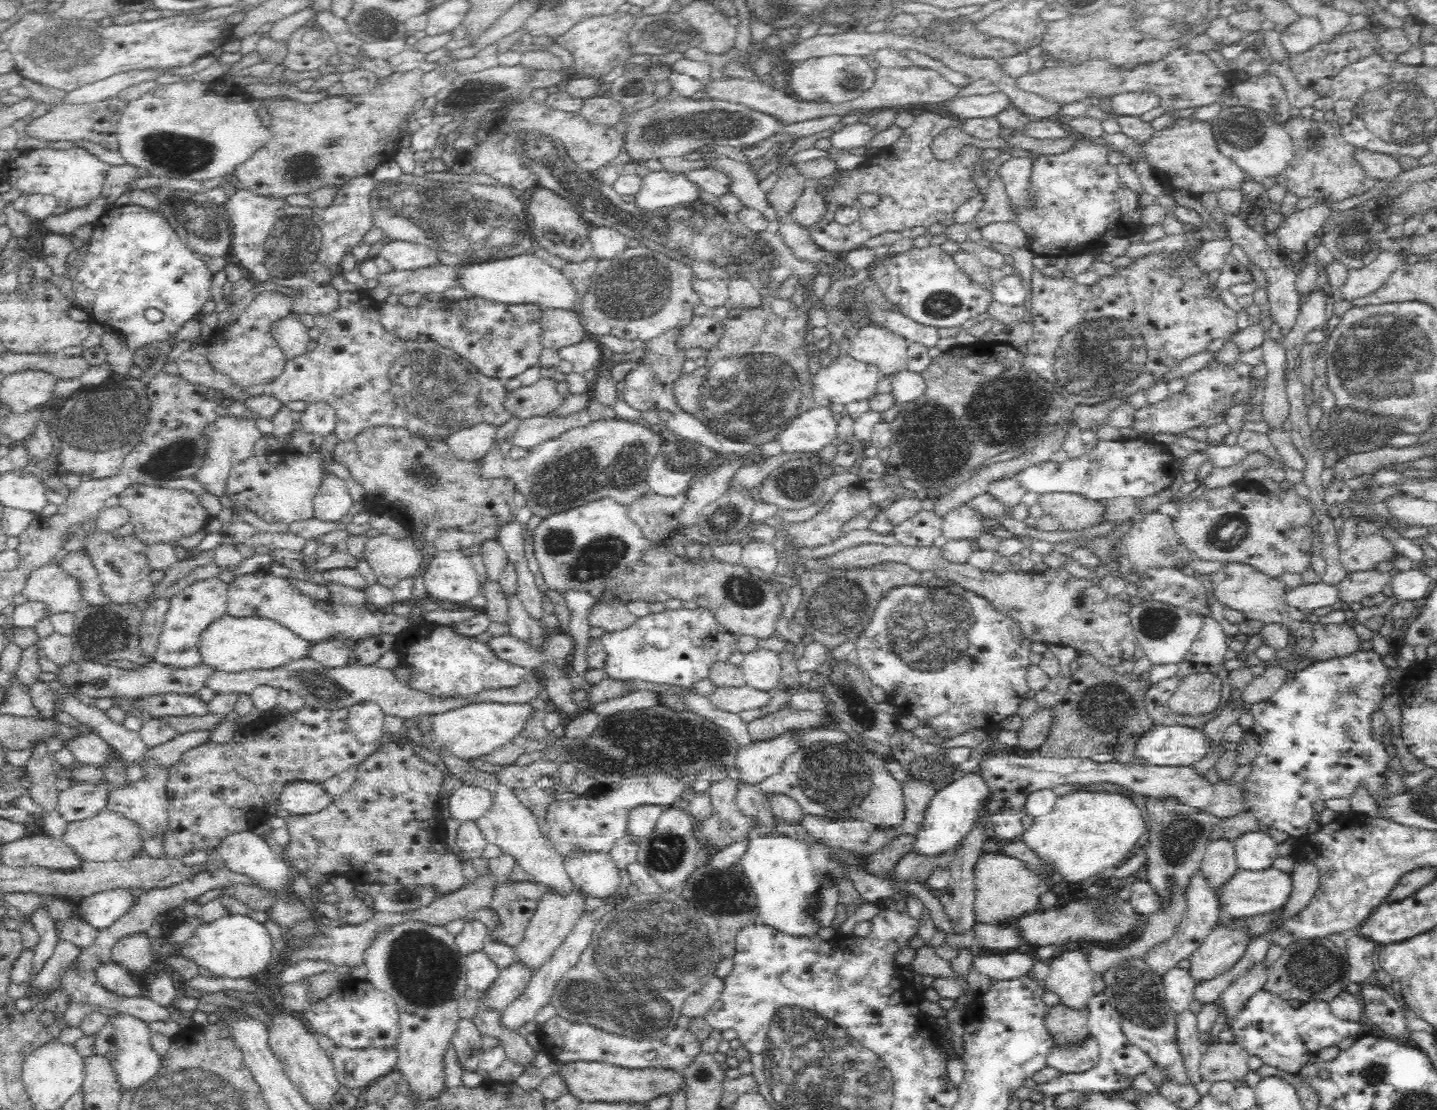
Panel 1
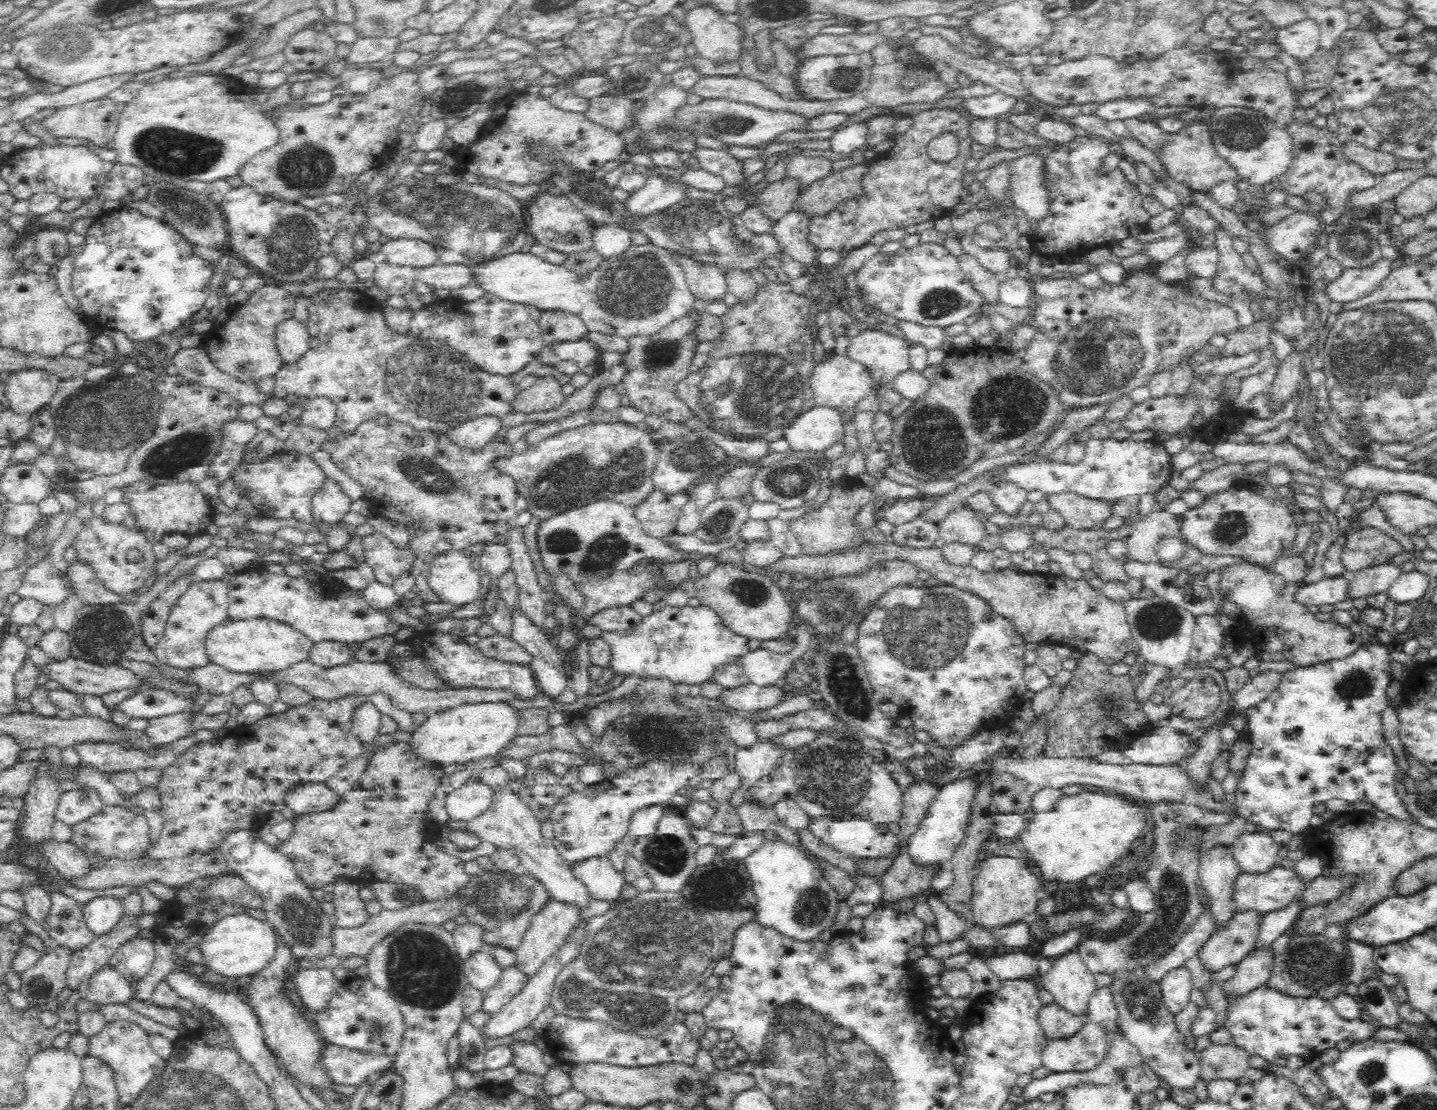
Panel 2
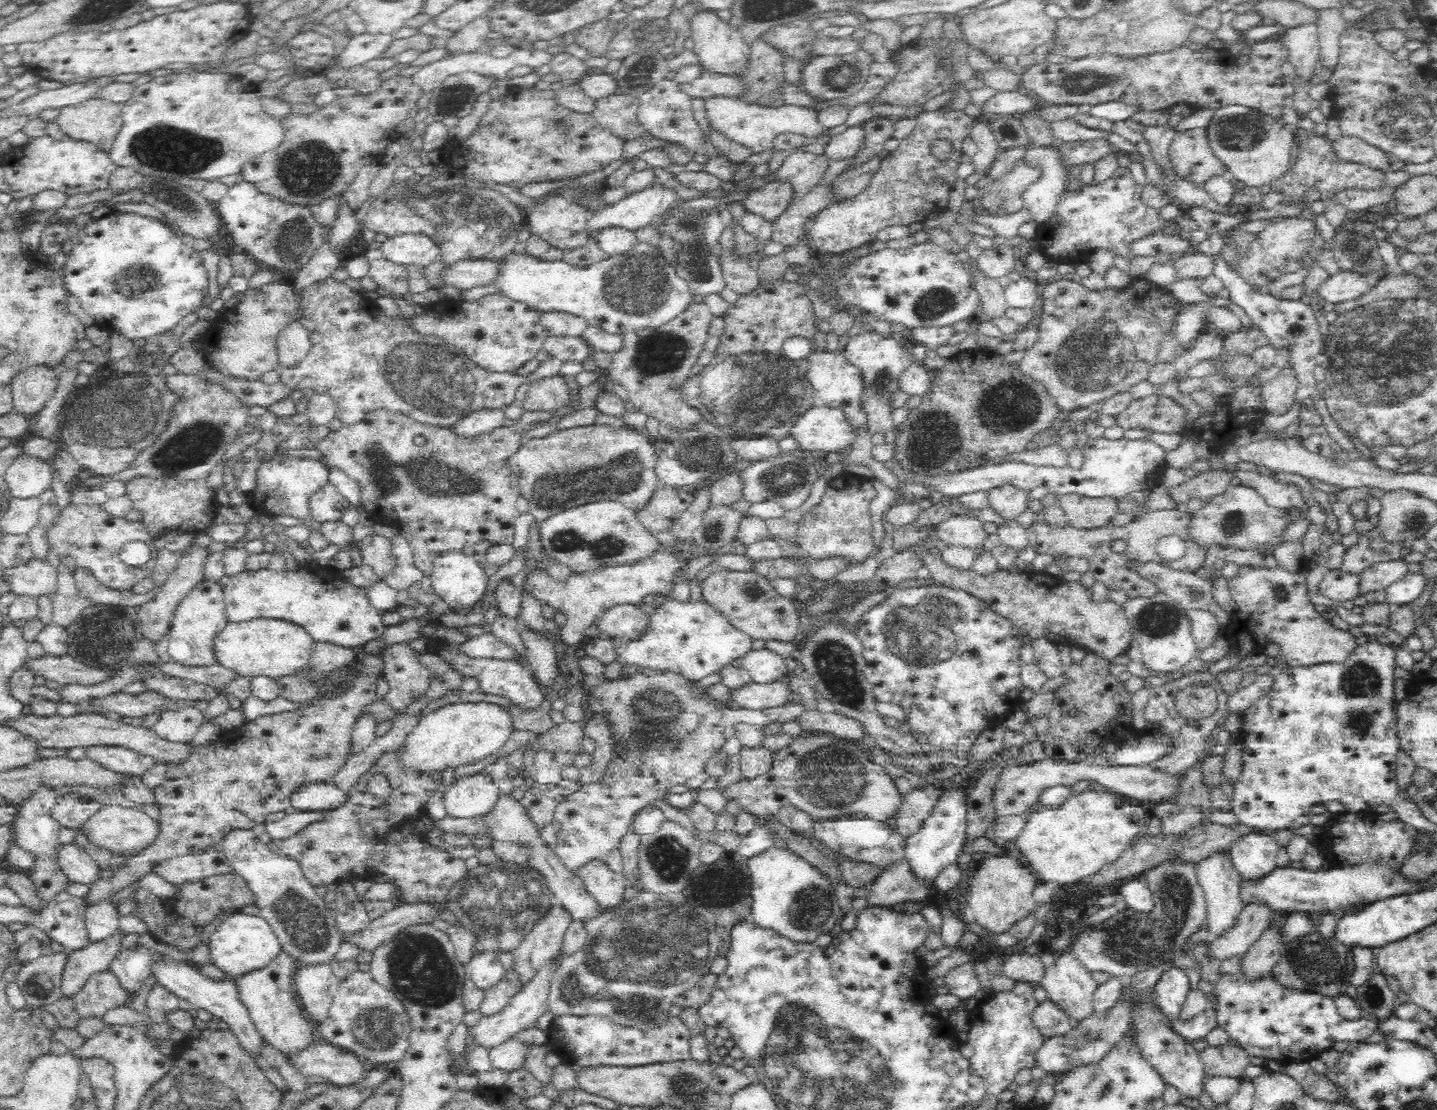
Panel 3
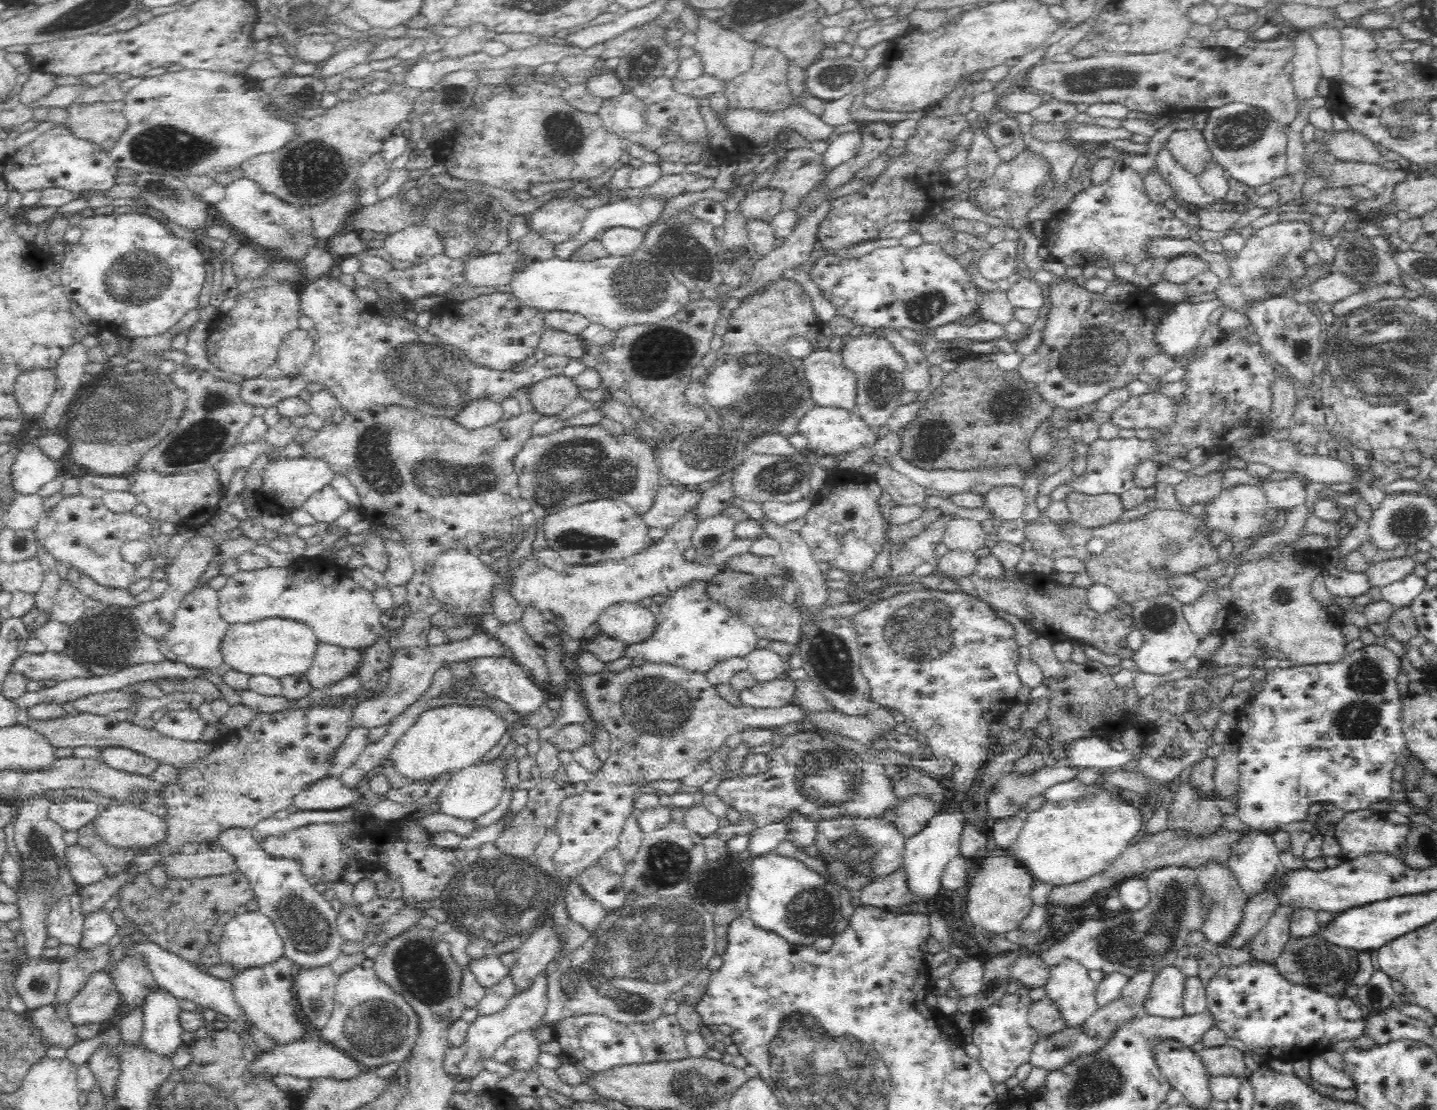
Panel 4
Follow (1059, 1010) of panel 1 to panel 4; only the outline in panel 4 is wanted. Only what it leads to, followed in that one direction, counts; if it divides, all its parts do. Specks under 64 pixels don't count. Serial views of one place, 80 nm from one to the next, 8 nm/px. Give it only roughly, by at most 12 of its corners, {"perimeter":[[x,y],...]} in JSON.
{"perimeter":[[1046,996],[1028,1006],[1027,1021],[1040,1037],[1064,1029]]}

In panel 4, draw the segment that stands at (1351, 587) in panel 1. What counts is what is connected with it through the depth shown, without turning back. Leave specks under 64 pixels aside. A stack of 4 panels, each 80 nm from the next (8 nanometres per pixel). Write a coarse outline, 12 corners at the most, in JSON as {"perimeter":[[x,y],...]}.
{"perimeter":[[1395,555],[1367,572],[1372,587],[1415,574],[1412,556]]}

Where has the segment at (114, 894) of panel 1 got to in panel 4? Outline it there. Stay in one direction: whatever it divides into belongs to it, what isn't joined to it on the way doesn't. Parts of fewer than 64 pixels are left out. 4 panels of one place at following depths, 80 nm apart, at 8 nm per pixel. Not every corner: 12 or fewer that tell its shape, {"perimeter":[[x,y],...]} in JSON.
{"perimeter":[[104,908],[83,922],[77,952],[105,946],[119,928]]}

